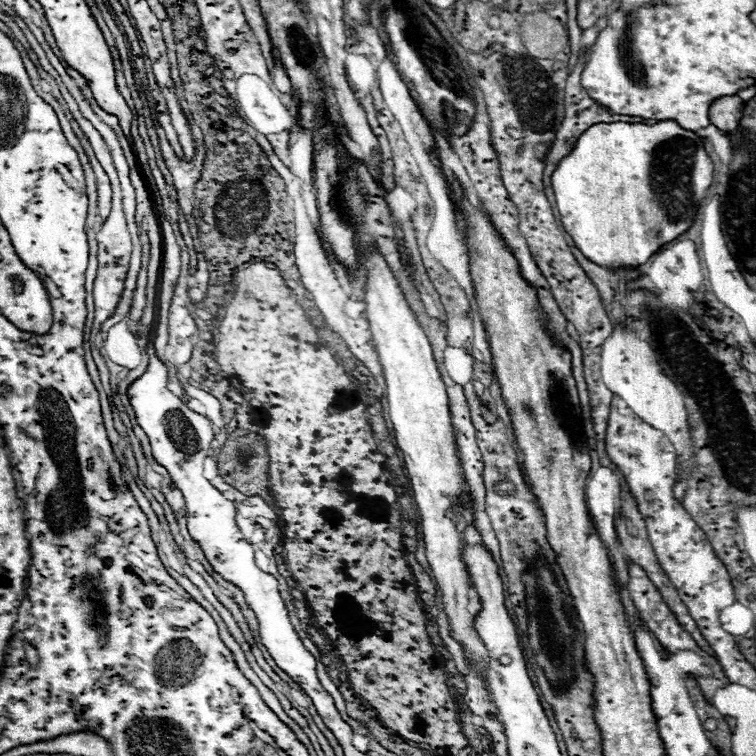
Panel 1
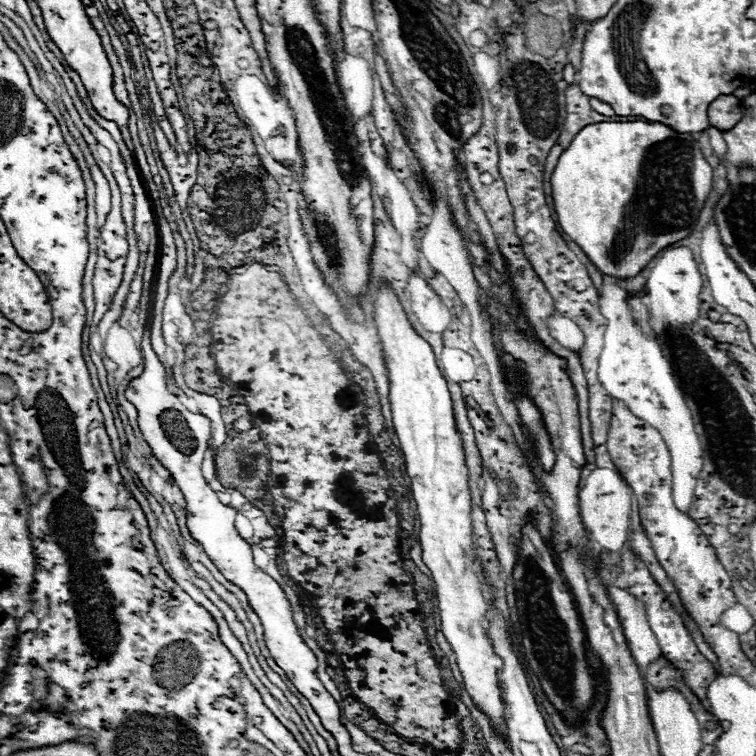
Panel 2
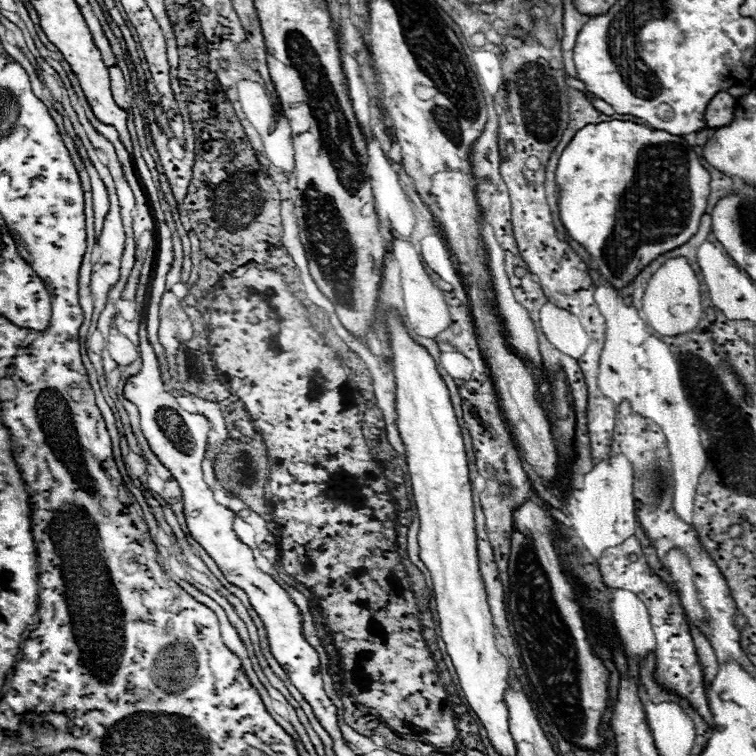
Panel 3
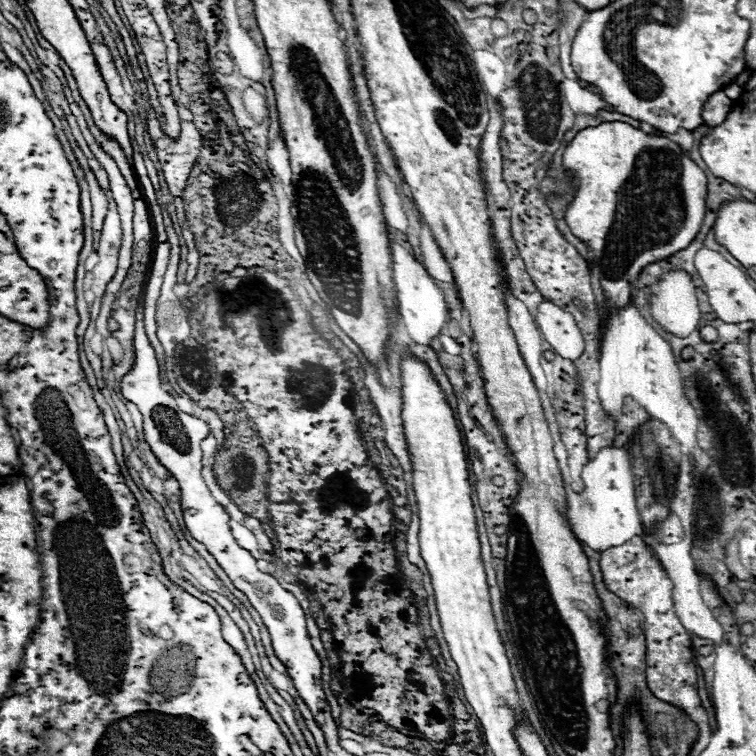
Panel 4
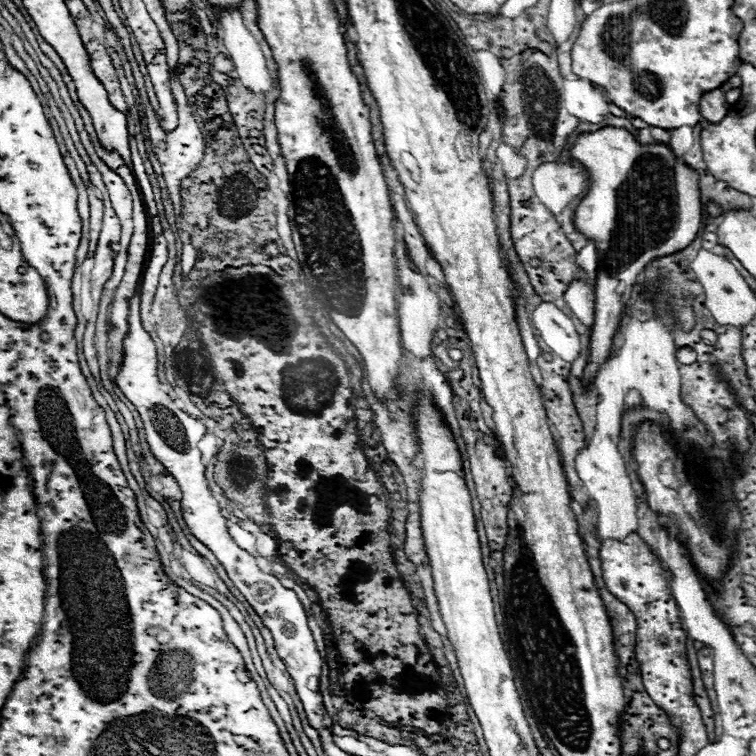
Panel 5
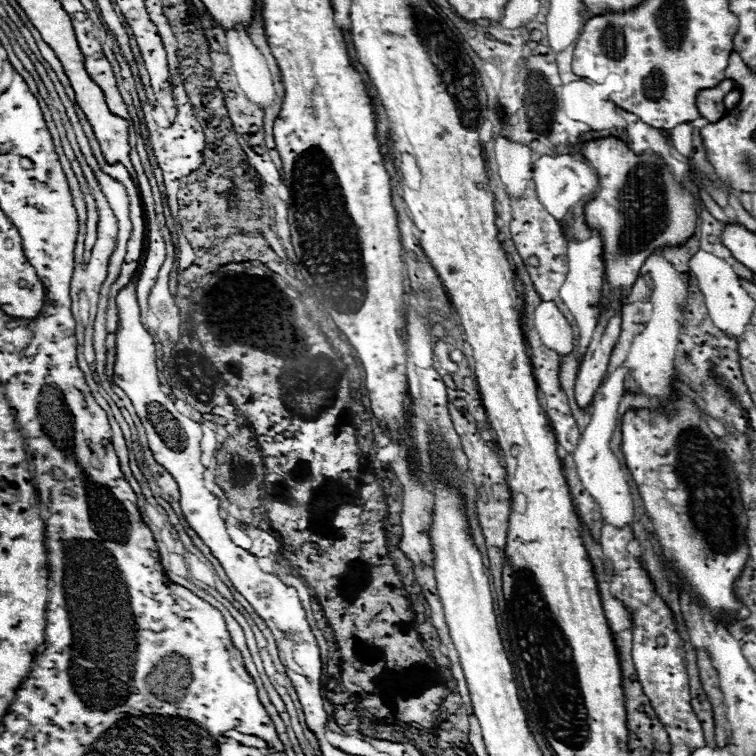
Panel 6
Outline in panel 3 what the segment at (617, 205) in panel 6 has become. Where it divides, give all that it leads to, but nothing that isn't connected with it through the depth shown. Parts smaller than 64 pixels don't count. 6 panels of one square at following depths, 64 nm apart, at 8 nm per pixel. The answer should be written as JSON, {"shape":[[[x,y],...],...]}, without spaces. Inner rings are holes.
{"shape":[[[612,120],[588,124],[576,132],[560,156],[556,184],[560,188],[558,208],[562,226],[594,258],[600,276],[622,290],[656,256],[682,246],[696,234],[710,194],[710,172],[682,136],[672,136],[644,124]]]}

